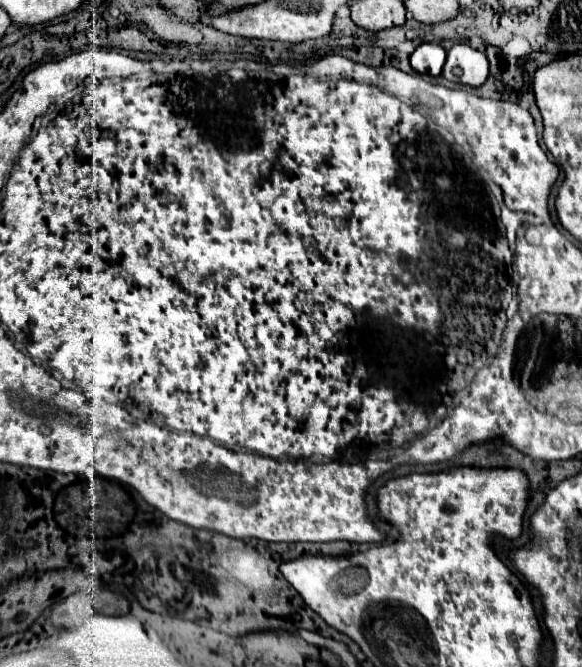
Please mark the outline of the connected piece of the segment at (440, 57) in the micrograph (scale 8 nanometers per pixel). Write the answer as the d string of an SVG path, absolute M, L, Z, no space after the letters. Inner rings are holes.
M419 45L413 55L411 55L411 67L421 73L421 75L441 75L441 69L443 69L443 63L445 63L445 49L435 49L435 47L441 47L441 45Z

